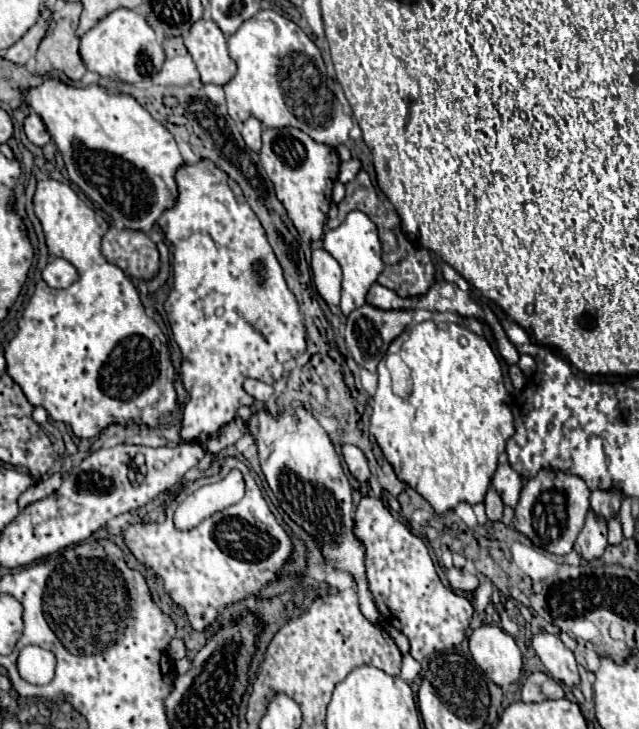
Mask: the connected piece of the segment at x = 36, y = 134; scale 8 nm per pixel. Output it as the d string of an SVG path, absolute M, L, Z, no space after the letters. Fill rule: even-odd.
M29 112L29 116L27 116L27 120L25 120L25 130L27 130L27 136L29 136L29 140L33 142L33 144L37 144L37 146L45 146L51 138L49 138L49 134L47 134L47 130L45 130L45 124L43 122L39 122L41 118L35 114L35 112ZM41 134L45 134L45 138L41 138Z

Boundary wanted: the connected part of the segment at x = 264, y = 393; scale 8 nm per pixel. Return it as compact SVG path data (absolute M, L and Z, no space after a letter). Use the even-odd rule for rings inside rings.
M247 378L245 384L243 384L245 392L251 394L257 402L267 402L271 396L273 396L273 386L261 382L261 380L253 380L253 378Z

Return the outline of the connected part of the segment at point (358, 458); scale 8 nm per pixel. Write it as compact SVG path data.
M343 444L343 460L351 472L353 478L357 478L359 482L367 482L369 480L369 466L367 466L367 458L365 454L351 444Z

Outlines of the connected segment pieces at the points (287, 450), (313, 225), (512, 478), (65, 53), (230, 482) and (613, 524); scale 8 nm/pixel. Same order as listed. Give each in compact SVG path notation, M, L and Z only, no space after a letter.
M299 408L295 416L281 414L275 418L267 410L259 410L251 416L249 426L245 426L239 418L229 422L225 428L221 428L217 436L211 436L205 442L205 450L221 452L223 448L235 444L235 440L239 440L245 434L255 436L265 480L271 492L277 496L281 510L297 526L301 526L307 534L313 536L315 544L321 548L327 566L333 566L335 570L347 572L355 578L359 590L359 608L363 616L369 622L379 624L381 614L375 606L365 576L365 562L363 562L365 546L359 542L359 538L353 532L355 522L353 522L353 504L351 504L351 484L343 474L341 460L327 432L321 428L315 416L305 408Z
M265 128L261 164L273 182L275 196L285 206L289 220L297 228L299 238L305 242L321 240L331 204L331 186L338 178L341 164L336 149L313 142L297 128Z
M501 464L491 480L491 486L497 490L497 494L501 496L505 506L515 508L517 500L519 500L519 492L521 492L521 476L509 466L509 464Z
M67 2L63 4L61 10L53 12L47 34L41 40L35 56L37 76L45 76L47 72L59 70L71 82L83 78L87 70L79 56L79 38L75 36L79 14L81 14L79 2Z
M231 470L221 482L201 486L197 492L187 496L177 512L175 512L175 526L179 530L189 530L203 522L209 514L221 512L233 502L239 502L245 494L245 482L239 470Z
M619 516L617 518L611 518L611 522L607 524L607 542L609 544L621 544L623 540L623 534L621 534L621 524L619 524Z

